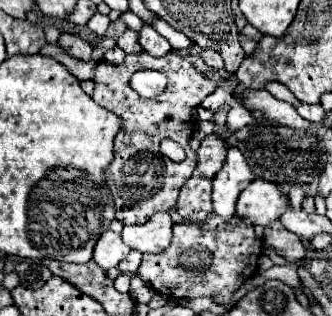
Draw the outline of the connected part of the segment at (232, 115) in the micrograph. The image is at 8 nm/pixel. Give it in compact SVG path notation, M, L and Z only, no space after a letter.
M236 101L236 103L230 105L230 113L228 113L228 121L226 123L228 123L230 131L238 131L238 129L242 129L242 127L246 127L250 123L258 123L258 119L248 109L238 105L238 101Z

